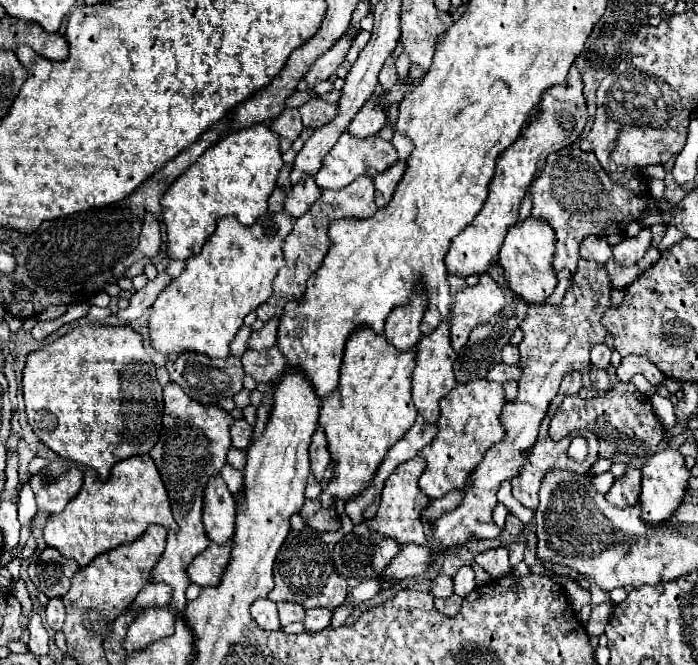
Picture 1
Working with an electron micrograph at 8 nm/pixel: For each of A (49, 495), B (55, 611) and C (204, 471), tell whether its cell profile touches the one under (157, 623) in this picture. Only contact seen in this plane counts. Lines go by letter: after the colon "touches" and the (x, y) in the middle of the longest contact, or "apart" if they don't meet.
A: apart
B: apart
C: touches (173, 609)

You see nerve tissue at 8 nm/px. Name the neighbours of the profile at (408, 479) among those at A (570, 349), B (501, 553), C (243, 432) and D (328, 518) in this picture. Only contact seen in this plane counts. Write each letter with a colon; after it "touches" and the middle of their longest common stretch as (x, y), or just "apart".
A: touches (414, 541)
B: apart
C: apart
D: apart

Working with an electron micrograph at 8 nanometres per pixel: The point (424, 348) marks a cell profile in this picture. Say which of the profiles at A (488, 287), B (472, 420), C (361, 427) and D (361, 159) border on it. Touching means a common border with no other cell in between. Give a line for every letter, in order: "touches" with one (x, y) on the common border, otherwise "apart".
A: touches (449, 337)
B: touches (439, 403)
C: touches (411, 383)
D: apart

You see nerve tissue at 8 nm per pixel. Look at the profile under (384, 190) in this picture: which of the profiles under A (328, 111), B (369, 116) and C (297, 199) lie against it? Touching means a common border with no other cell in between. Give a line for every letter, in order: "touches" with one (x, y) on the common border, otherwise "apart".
A: apart
B: apart
C: apart

